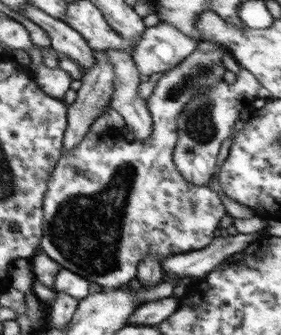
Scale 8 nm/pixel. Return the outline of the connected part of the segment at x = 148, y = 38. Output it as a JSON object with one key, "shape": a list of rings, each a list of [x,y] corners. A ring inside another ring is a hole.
{"shape":[[[160,21],[145,29],[139,43],[132,49],[132,59],[138,72],[151,76],[177,67],[196,47],[198,41]]]}

